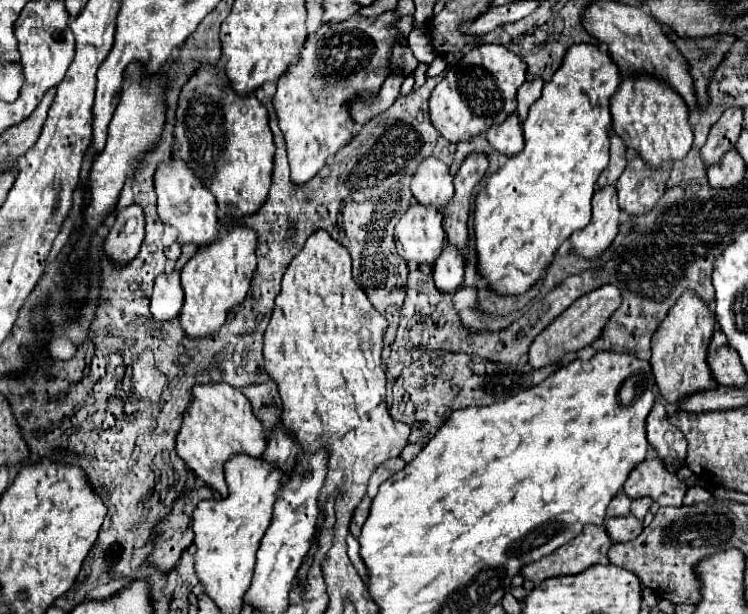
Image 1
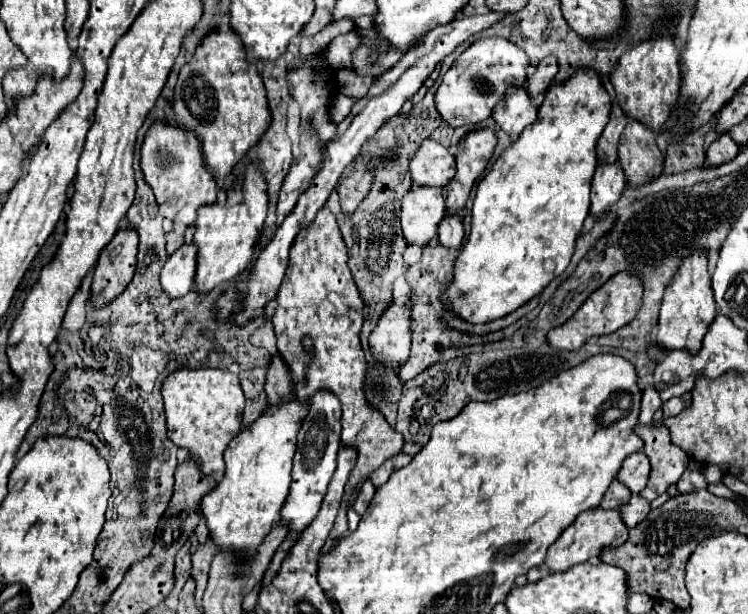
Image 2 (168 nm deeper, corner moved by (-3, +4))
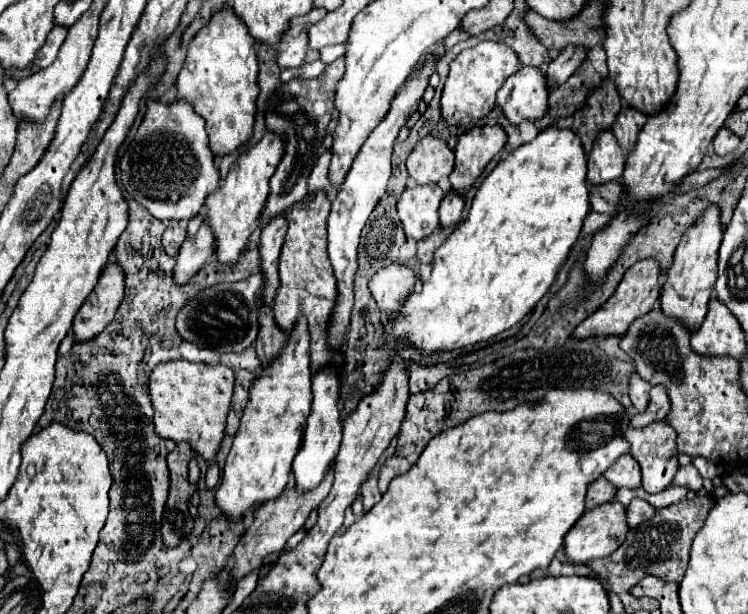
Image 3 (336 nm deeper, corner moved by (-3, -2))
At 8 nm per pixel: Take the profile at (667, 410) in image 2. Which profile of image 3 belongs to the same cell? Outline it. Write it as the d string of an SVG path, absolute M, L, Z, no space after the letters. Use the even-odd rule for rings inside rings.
M665 419L655 421L651 425L647 425L647 427L641 427L641 429L629 427L625 431L625 439L631 443L631 455L641 465L643 489L647 493L661 493L663 489L667 489L673 483L673 477L679 471L679 461L675 459L675 455L677 455L675 437L677 437L677 433L673 431L673 427Z

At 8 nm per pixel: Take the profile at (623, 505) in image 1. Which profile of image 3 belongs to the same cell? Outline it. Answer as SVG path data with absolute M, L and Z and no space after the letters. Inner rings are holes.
M601 477L599 481L591 483L589 497L585 501L585 507L587 509L593 509L593 507L599 507L603 503L611 503L615 499L615 493L617 493L617 487L611 485L605 477Z

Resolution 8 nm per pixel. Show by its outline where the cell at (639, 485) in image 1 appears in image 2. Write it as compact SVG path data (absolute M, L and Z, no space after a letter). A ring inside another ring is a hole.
M637 451L623 461L623 465L617 473L617 479L621 483L625 483L631 489L631 493L641 493L641 489L645 489L645 485L647 485L649 471L651 469L649 469L647 455L643 451Z

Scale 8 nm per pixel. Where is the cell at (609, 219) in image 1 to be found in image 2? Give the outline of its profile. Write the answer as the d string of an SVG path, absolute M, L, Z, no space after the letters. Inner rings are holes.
M599 161L591 181L591 213L595 217L607 213L609 205L621 197L621 189L625 189L625 175L619 161L609 165Z

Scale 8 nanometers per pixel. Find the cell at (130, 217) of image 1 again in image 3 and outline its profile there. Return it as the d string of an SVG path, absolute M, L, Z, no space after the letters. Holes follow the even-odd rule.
M117 261L105 267L97 287L91 291L83 307L73 319L75 343L87 341L101 333L117 313L117 307L125 299L125 271Z

